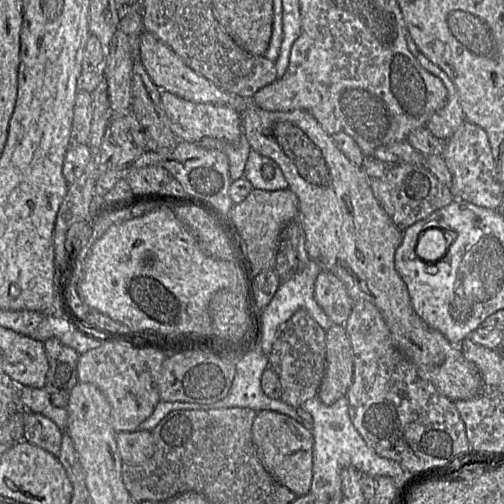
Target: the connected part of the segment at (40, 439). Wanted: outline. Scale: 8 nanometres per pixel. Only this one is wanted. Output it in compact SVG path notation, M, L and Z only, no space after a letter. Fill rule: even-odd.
M26 411L24 441L34 444L58 457L63 431L46 416Z

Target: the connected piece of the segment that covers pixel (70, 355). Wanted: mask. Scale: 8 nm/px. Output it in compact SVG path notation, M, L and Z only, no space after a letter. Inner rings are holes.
M57 338L46 340L43 345L49 363L44 389L49 394L68 396L78 383L77 363L80 354Z

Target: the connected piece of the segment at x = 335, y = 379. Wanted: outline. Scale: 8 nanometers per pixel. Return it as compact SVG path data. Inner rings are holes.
M333 325L326 331L326 370L317 396L325 405L332 405L347 392L353 381L352 346L344 325Z

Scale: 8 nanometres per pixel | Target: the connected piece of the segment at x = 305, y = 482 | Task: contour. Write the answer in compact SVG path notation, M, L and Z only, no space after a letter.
M262 410L254 419L252 439L262 465L278 482L296 496L304 496L310 492L314 446L311 431L287 414L275 410Z

